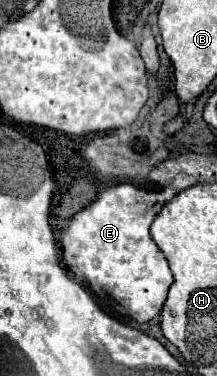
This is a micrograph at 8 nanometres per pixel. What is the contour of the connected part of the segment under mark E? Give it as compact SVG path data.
M131 183L115 185L99 195L95 203L75 213L69 225L69 239L75 243L75 261L91 291L119 315L147 323L161 313L167 291L173 285L169 263L149 235L157 213L177 195L175 187L145 191Z

